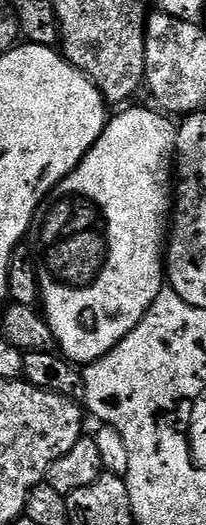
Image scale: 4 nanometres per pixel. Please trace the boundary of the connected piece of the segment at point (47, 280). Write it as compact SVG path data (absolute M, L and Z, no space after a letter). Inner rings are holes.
M127 106L122 110L108 119L106 126L103 127L103 132L97 138L97 142L92 146L92 148L87 151L85 158L79 165L73 169L70 174L61 181L60 184L53 191L51 191L43 203L40 204L38 210L35 212L35 219L31 221L31 230L29 233L29 240L35 243L35 248L33 247L33 256L37 261L37 271L39 273L39 298L41 301L41 312L47 321L47 325L53 330L55 335L55 343L57 345L58 351L62 355L66 356L72 364L76 366L86 366L92 364L97 358L101 358L105 354L109 354L109 350L113 350L113 346L117 346L121 341L123 341L131 331L138 326L144 318L147 317L147 311L149 306L153 306L153 302L157 298L157 294L163 287L165 287L165 233L169 228L169 213L173 208L173 165L175 162L175 133L177 131L177 124L170 115L164 114L162 111L156 110L154 107L150 108L131 108L135 106Z

